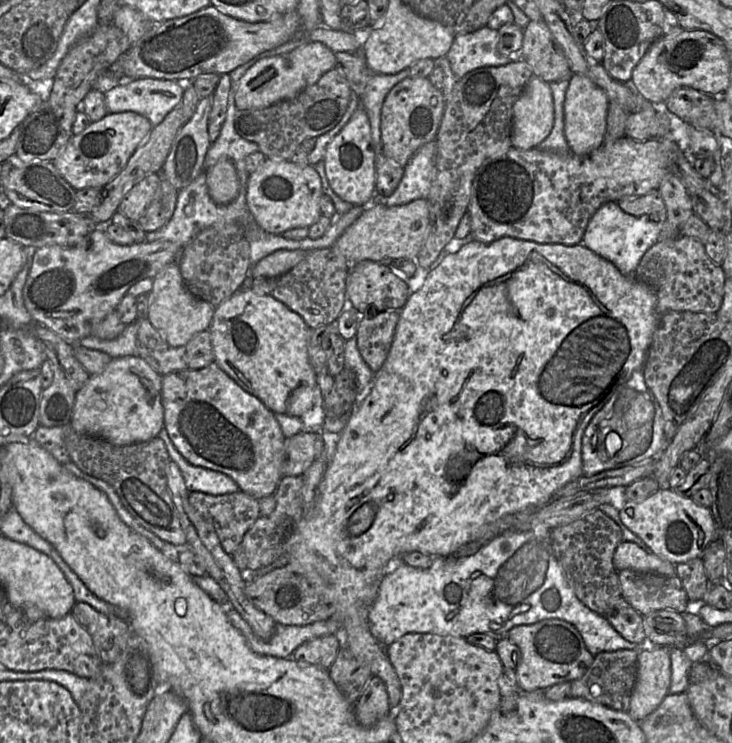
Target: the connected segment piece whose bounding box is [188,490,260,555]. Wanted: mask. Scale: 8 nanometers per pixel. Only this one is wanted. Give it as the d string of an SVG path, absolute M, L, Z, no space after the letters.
M241 490L224 495L189 491L188 500L214 526L222 548L229 555L260 516L259 500Z

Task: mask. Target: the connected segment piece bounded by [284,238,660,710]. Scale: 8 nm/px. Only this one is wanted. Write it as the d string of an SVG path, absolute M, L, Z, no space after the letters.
M502 238L488 244L472 241L458 252L448 254L430 271L421 289L410 294L399 314L388 356L381 369L374 374L368 395L351 412L340 433L335 453L317 487L312 508L300 519L284 545L287 564L295 573L302 575L321 600L333 609L330 619L341 621L352 654L370 668L373 676L385 683L393 710L401 700L401 685L385 647L371 634L368 622L369 610L377 597L383 576L407 552L421 551L430 556L457 554L464 545L477 541L491 523L507 514L548 504L554 492L582 476L583 433L615 390L634 371L643 369L660 318L653 290L632 276L622 275L614 264L581 243L572 246L537 244L514 238Z

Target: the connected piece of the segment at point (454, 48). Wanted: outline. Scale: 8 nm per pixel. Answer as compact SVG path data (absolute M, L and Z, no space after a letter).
M484 26L474 32L455 37L446 57L458 80L475 69L503 66L518 59L498 52L498 35L498 30Z

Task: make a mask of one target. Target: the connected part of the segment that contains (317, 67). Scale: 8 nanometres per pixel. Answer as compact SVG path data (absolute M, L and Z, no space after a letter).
M307 42L289 53L265 57L253 65L239 82L235 94L238 110L263 109L277 102L295 98L336 67L335 53L320 42Z

